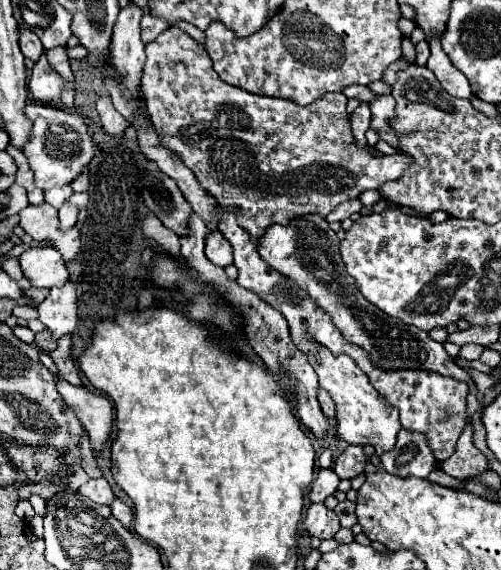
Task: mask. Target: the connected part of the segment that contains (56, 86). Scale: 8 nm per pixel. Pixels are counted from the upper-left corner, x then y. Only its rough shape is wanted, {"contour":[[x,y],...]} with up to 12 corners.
{"contour":[[41,57],[27,81],[33,101],[57,105],[67,81]]}

